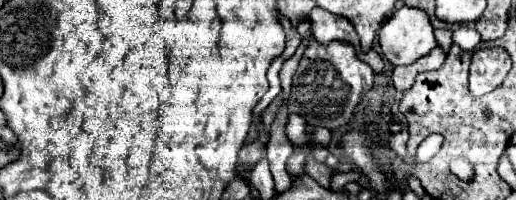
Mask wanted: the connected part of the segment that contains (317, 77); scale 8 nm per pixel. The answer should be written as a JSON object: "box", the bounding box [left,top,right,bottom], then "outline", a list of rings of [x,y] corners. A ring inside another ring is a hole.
{"box":[288,41,374,129],"outline":[[[312,41],[300,59],[298,71],[294,75],[288,113],[302,115],[310,127],[338,129],[346,125],[354,113],[354,107],[360,103],[362,93],[374,85],[374,71],[368,63],[356,57],[352,45],[342,41],[332,41],[322,45]]]}

